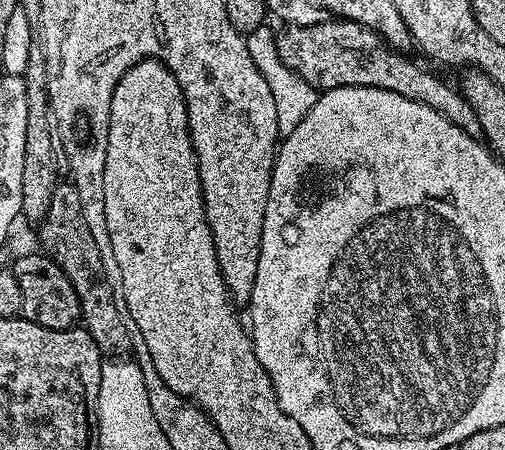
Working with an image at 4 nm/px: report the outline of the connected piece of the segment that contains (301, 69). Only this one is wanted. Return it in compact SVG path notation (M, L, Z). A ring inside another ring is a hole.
M327 21L320 25L300 25L299 27L283 26L277 32L278 52L280 61L288 65L288 69L295 71L308 85L317 87L319 92L340 89L341 87L375 87L376 89L388 89L392 93L400 93L400 97L408 97L408 101L420 101L420 105L428 105L428 109L436 109L452 125L462 127L468 134L481 136L480 121L476 113L472 113L472 105L462 96L461 90L457 86L449 87L438 75L433 75L430 71L425 71L418 63L406 59L405 54L399 53L382 40L378 32L368 29L364 25L353 21Z

